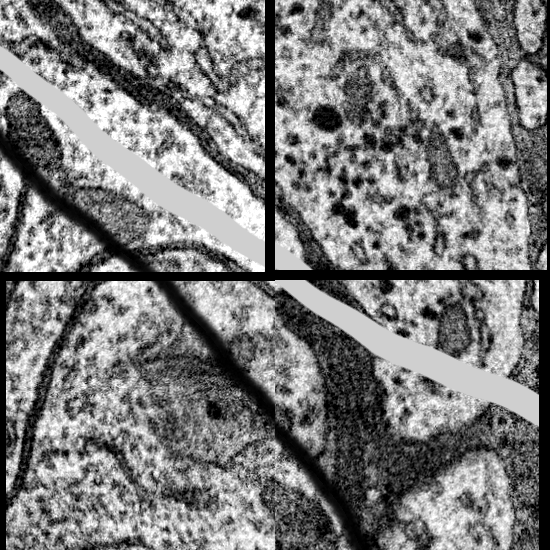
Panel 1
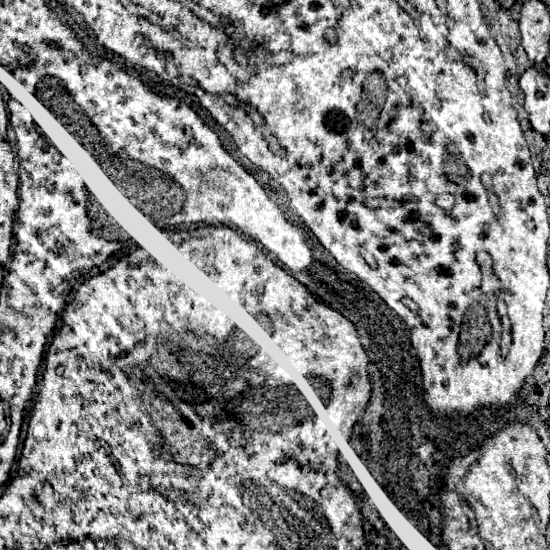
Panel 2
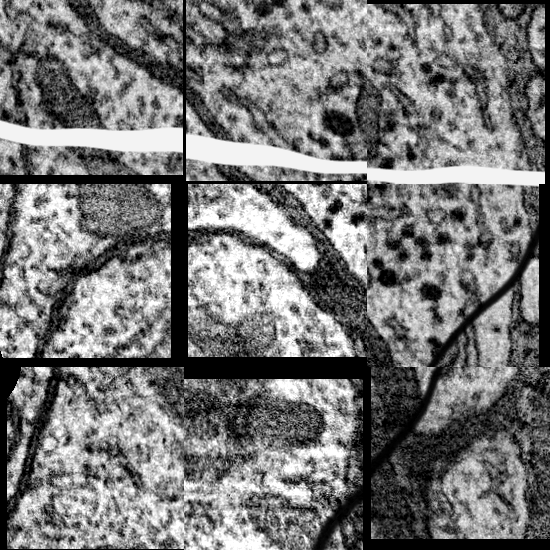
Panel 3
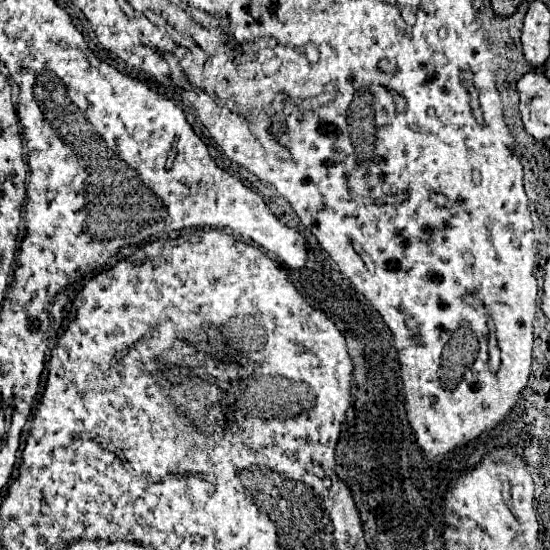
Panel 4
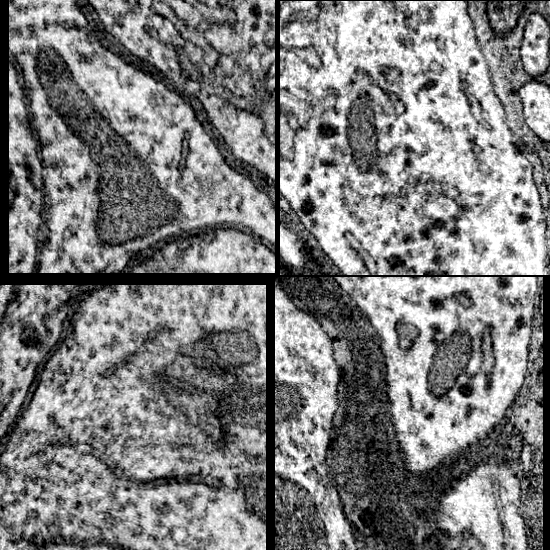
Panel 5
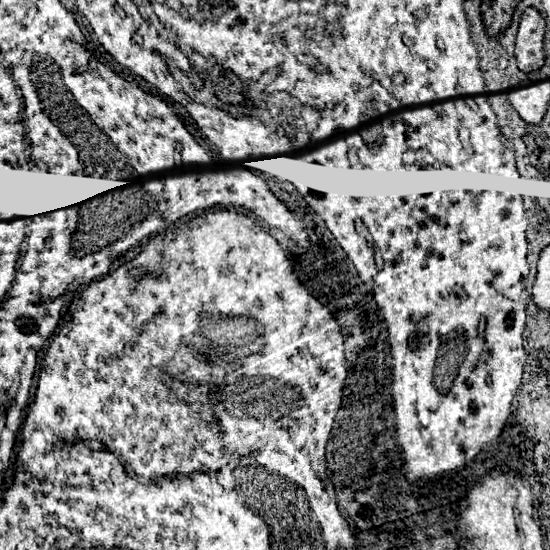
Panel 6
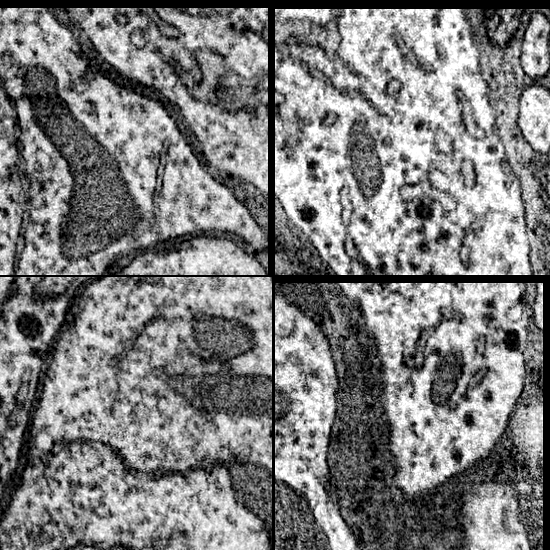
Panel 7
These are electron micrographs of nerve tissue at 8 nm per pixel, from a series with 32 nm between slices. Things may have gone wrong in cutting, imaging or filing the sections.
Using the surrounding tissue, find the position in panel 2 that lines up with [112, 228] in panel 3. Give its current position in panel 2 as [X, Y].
[117, 234]

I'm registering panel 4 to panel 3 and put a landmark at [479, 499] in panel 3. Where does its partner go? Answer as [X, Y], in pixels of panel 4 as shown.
[489, 513]

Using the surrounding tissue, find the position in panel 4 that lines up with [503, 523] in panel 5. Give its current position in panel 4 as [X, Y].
[515, 520]

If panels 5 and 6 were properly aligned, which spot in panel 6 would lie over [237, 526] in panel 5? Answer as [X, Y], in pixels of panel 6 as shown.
[232, 521]

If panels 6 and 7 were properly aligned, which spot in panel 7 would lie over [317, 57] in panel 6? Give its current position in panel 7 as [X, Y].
[312, 59]

